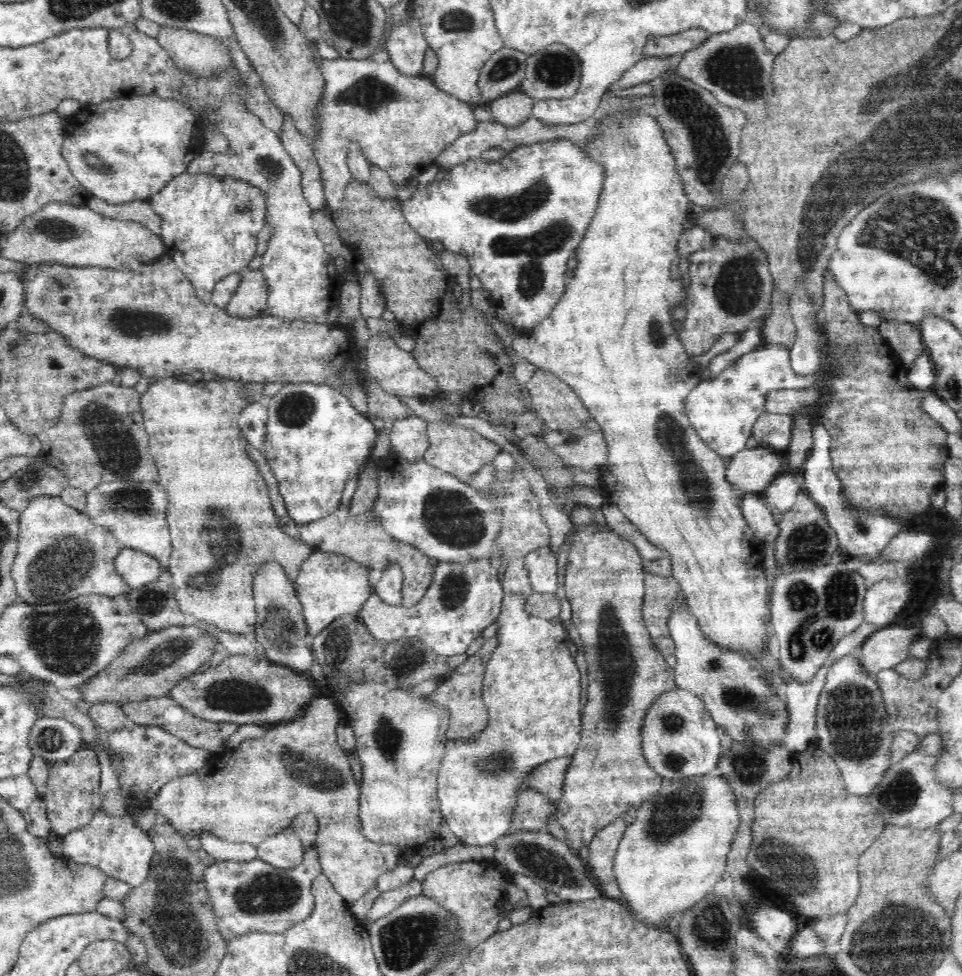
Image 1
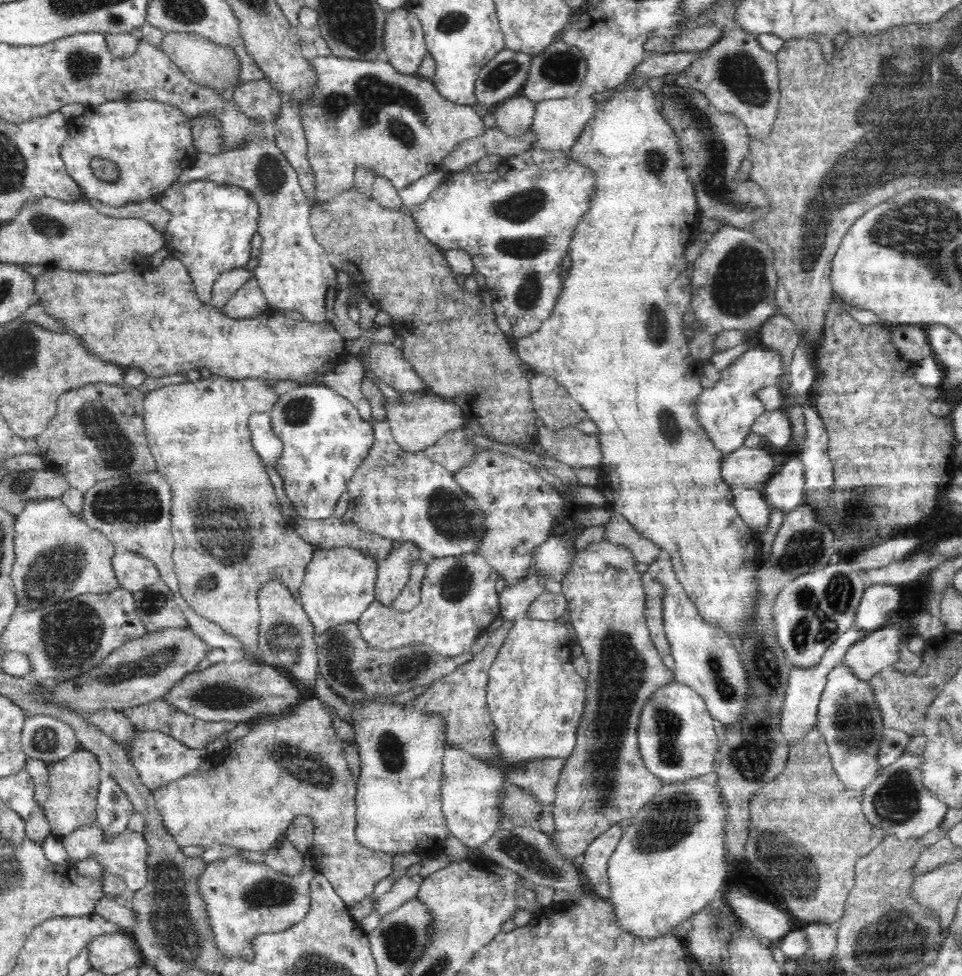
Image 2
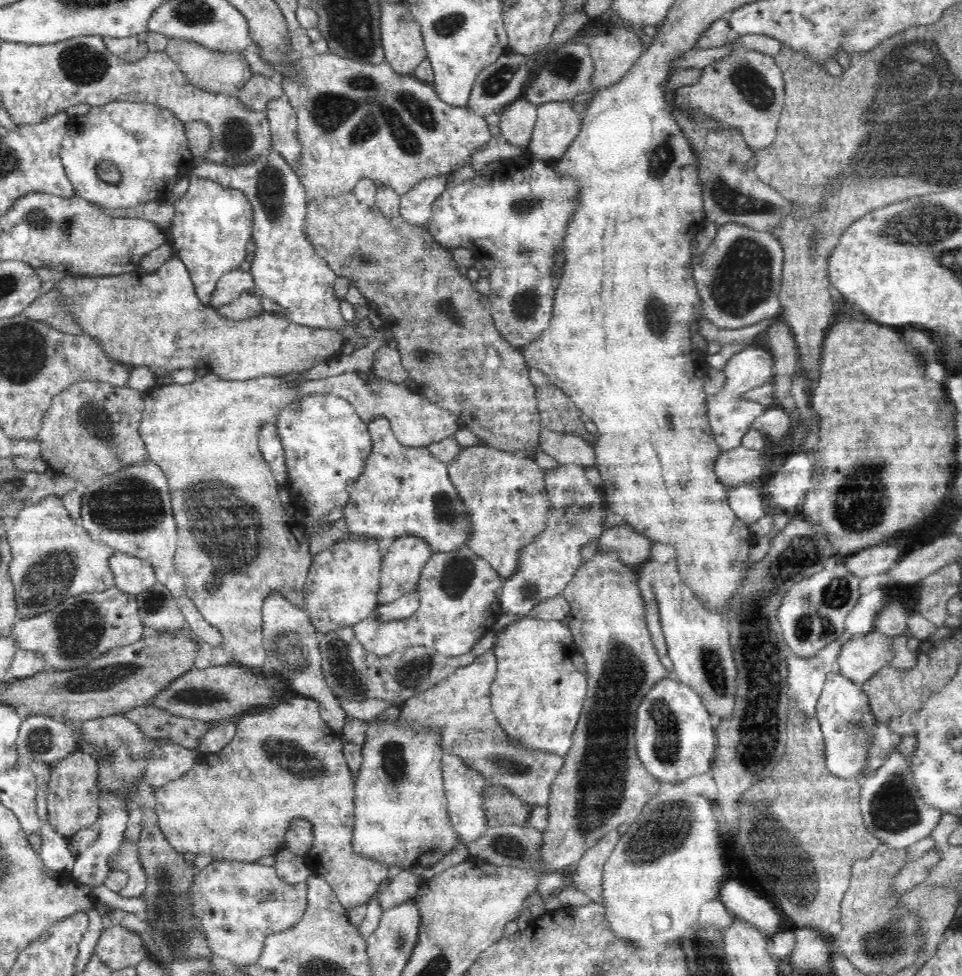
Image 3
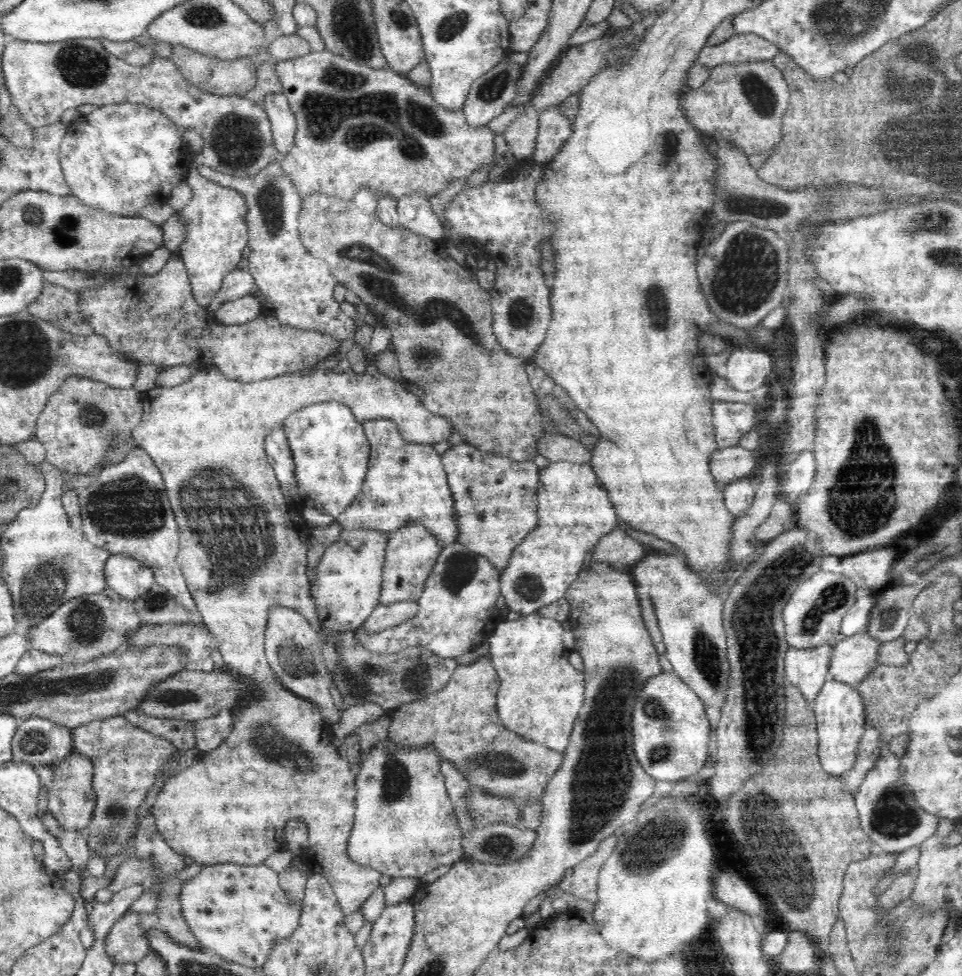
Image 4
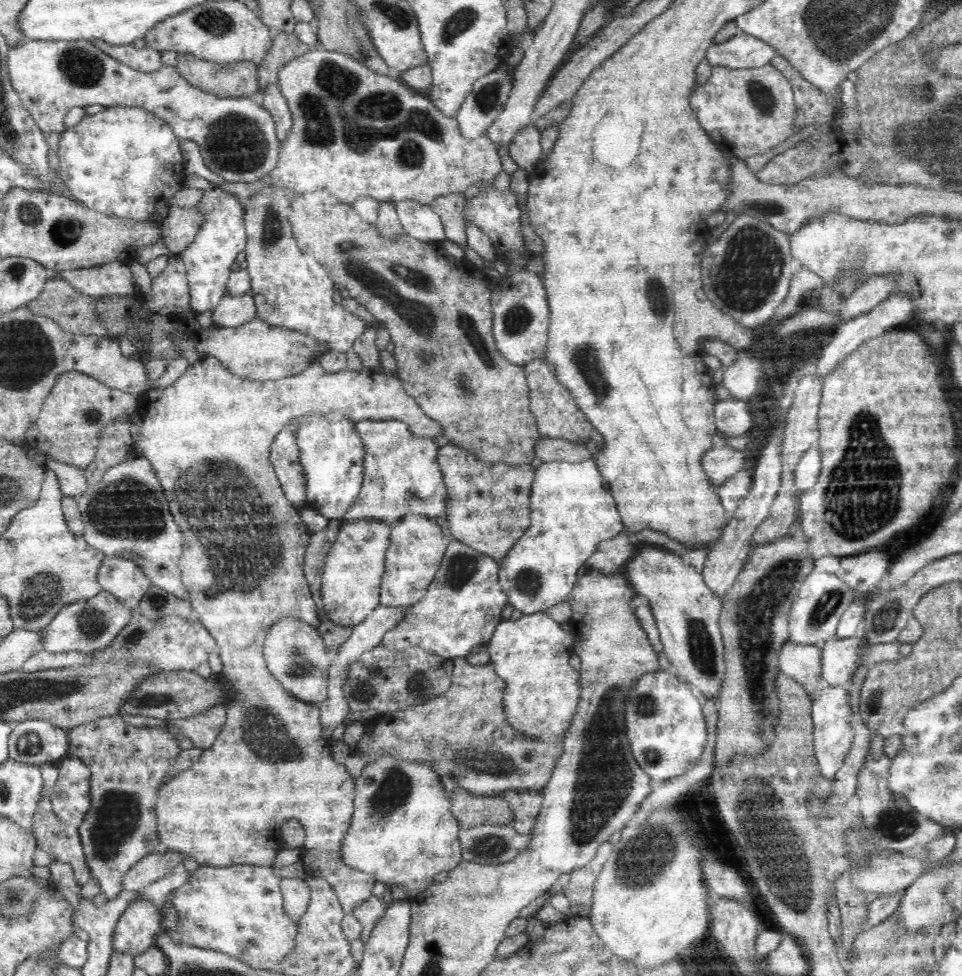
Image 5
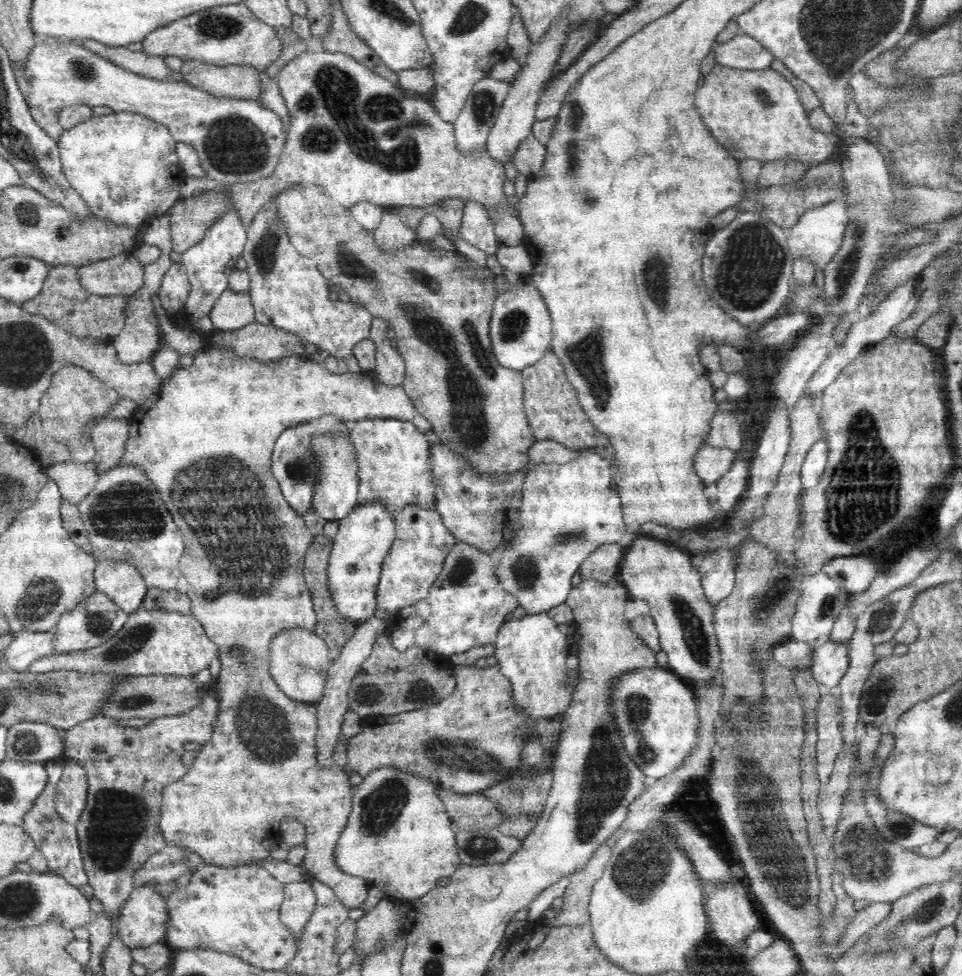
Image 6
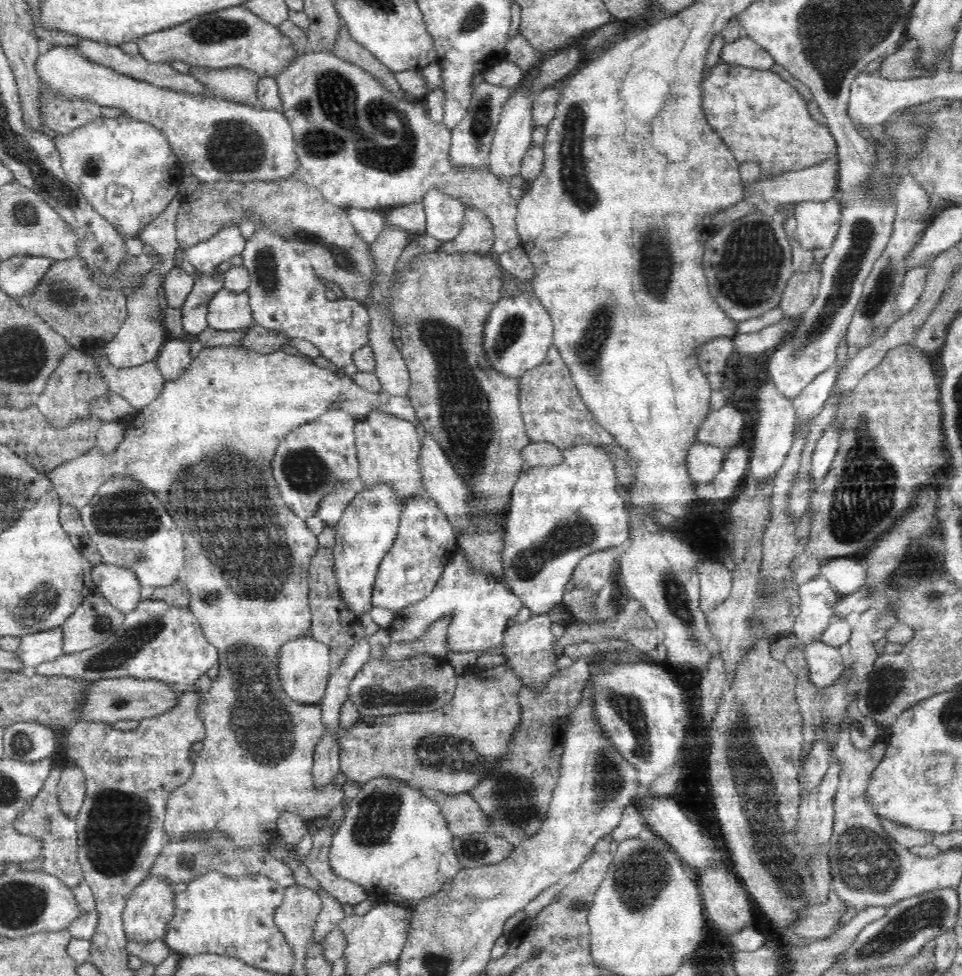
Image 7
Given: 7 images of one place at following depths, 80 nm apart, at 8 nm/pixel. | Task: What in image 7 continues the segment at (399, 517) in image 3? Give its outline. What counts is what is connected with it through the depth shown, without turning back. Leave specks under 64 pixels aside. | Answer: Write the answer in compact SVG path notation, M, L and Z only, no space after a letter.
M372 411L365 417L357 419L354 436L356 437L362 491L374 488L378 484L386 484L397 493L403 503L416 494L419 496L427 494L422 485L422 472L419 464L421 436L416 433L414 426L414 423L384 413L384 411Z

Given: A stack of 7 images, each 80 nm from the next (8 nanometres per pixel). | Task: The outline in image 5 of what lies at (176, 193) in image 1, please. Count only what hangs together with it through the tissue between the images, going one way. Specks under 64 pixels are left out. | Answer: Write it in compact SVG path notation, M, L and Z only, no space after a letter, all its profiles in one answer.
M187 174L184 186L203 190L203 198L198 203L198 209L204 217L204 222L194 242L191 242L190 246L180 253L187 269L190 306L193 311L201 313L215 309L227 293L226 284L232 273L232 266L236 262L236 256L245 250L248 235L245 229L243 206L233 194L220 190L218 185L200 178L197 174Z

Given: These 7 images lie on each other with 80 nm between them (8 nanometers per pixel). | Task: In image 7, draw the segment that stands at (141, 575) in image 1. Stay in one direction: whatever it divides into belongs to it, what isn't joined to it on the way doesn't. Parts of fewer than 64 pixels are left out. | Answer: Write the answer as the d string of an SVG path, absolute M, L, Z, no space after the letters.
M100 562L93 567L91 577L97 591L124 615L133 612L138 606L143 588L133 570Z

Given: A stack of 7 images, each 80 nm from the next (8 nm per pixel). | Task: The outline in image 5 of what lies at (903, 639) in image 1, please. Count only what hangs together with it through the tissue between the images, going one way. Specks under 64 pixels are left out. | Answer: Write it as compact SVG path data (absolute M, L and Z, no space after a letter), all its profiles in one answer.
M848 637L832 638L823 643L821 678L830 686L843 686L850 680L859 665L859 650L868 649L865 639Z

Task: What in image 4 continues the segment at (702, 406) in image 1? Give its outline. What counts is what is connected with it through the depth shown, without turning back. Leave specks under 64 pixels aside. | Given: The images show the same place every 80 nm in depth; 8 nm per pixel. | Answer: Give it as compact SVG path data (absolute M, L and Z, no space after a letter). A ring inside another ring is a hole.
M734 348L726 363L725 379L729 387L738 392L762 388L774 378L770 355L763 351ZM714 401L713 425L718 448L731 447L747 432L754 429L755 405L742 402Z

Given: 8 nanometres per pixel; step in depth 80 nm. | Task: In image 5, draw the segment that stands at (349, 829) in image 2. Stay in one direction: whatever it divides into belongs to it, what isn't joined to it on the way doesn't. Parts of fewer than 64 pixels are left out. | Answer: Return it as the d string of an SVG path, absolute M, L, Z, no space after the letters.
M212 355L195 360L170 386L162 389L150 388L141 398L138 398L136 416L131 418L133 421L131 422L130 432L133 438L133 453L140 454L140 457L150 460L156 476L160 478L160 484L164 488L164 496L166 496L166 500L170 504L174 520L178 522L178 526L182 530L184 550L179 560L182 580L189 592L191 608L196 618L199 619L217 642L218 651L216 654L221 658L223 664L219 678L225 682L225 688L229 691L224 702L227 712L226 722L222 725L215 744L211 748L204 750L198 760L187 771L181 771L177 775L172 776L158 790L155 811L159 840L166 849L178 851L182 855L192 857L200 866L256 865L272 867L274 858L281 848L281 828L284 821L288 819L299 820L305 830L304 845L307 848L305 864L309 865L309 870L316 872L316 876L324 878L330 883L330 886L335 890L339 901L342 903L342 907L344 907L345 914L348 914L373 895L372 888L374 888L374 884L377 881L371 874L350 868L341 857L342 841L350 828L354 812L355 780L350 777L350 773L346 771L342 764L335 762L331 758L328 744L321 737L318 705L304 702L286 692L282 684L278 682L278 679L267 668L267 662L263 653L266 637L274 622L278 622L278 618L294 616L314 628L317 628L320 624L319 613L303 569L305 565L305 550L308 547L312 533L307 528L307 524L300 518L299 510L290 505L283 492L281 483L275 474L275 469L272 468L272 464L268 460L270 446L272 446L276 435L284 427L290 425L294 419L306 416L306 414L314 414L314 412L322 414L322 412L330 412L330 410L344 412L346 418L356 422L367 420L402 421L410 427L414 437L433 439L437 436L443 436L441 426L422 412L419 404L405 391L402 381L396 376L386 376L377 369L364 367L362 371L352 371L352 369L344 368L337 373L328 373L319 362L318 364L312 363L310 366L307 366L301 373L279 378L278 380L262 382L246 379L232 373L230 369L222 365L222 362Z

